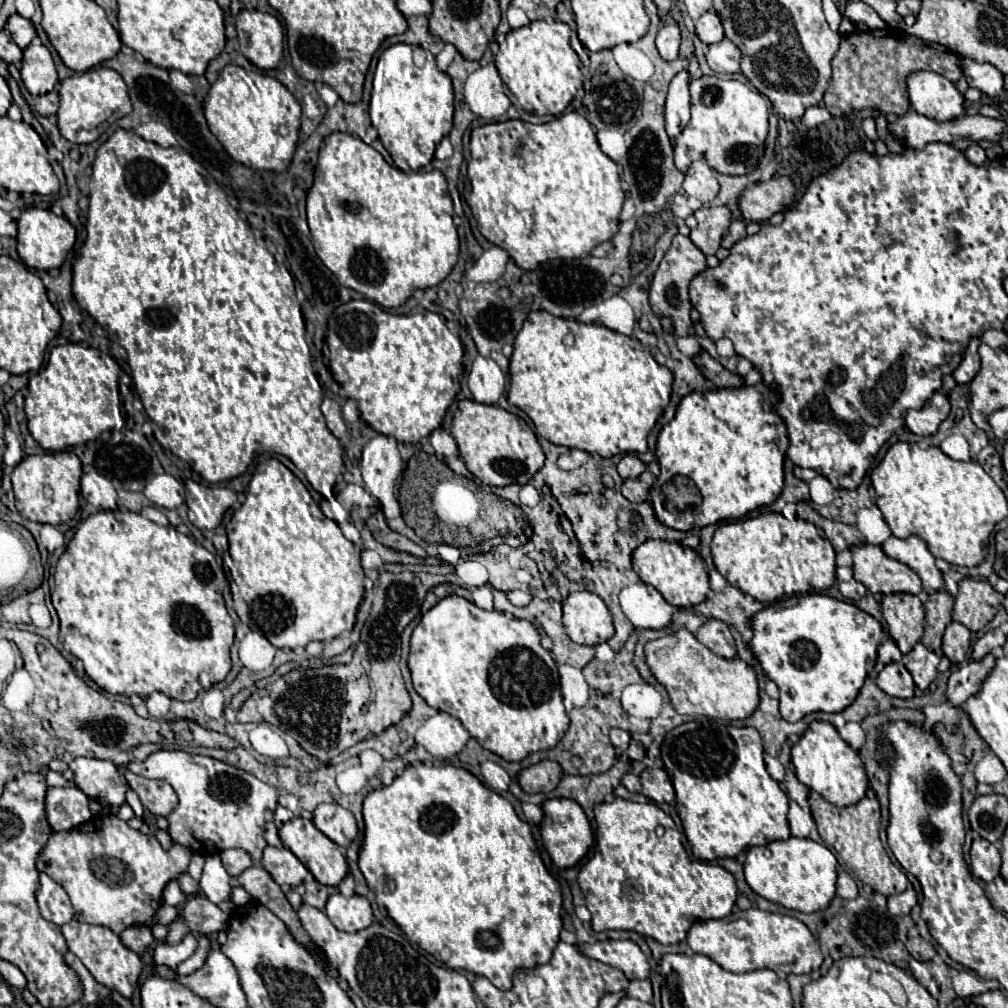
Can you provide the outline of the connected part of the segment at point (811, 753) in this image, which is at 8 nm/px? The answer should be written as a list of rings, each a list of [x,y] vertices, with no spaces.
[[[813,721],[799,743],[791,747],[791,763],[795,765],[797,779],[809,789],[821,793],[835,807],[847,807],[865,797],[867,775],[863,761],[857,751],[853,751],[837,733],[831,723]]]

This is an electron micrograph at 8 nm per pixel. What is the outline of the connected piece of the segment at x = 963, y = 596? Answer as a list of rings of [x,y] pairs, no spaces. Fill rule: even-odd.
[[[985,579],[959,581],[959,593],[953,605],[953,619],[969,627],[973,633],[983,629],[1003,603],[1003,595],[997,593]]]

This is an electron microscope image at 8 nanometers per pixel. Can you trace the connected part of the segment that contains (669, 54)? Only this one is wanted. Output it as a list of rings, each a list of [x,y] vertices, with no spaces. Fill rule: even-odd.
[[[663,23],[663,25],[659,27],[657,41],[655,41],[661,59],[665,59],[665,61],[675,61],[675,59],[677,59],[677,53],[679,53],[679,41],[681,41],[679,27],[677,27],[675,23]]]

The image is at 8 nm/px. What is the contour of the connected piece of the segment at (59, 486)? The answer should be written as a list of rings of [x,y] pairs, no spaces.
[[[61,451],[61,453],[43,453],[43,455],[29,455],[25,457],[15,471],[11,473],[13,491],[15,491],[15,505],[17,511],[37,523],[59,525],[71,521],[79,507],[79,481],[81,481],[81,461],[75,453]]]

